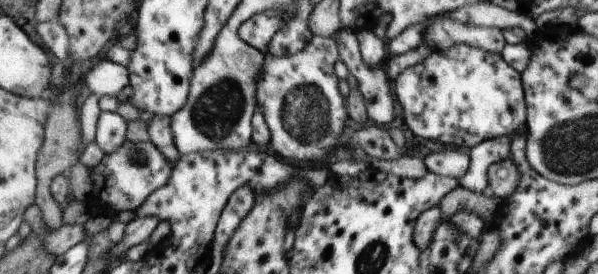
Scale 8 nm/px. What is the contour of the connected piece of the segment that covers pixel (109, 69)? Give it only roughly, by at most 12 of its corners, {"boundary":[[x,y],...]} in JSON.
{"boundary":[[98,61],[84,78],[97,97],[116,97],[128,86],[127,67]]}

